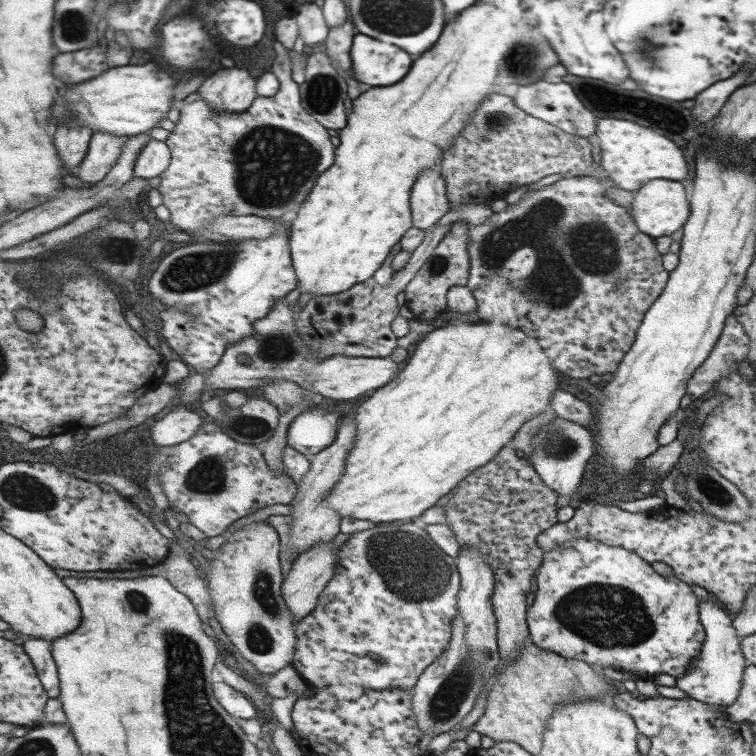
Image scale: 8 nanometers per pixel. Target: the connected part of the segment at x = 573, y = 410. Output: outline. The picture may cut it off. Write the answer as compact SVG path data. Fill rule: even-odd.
M562 389L556 390L550 409L554 409L558 417L579 423L583 427L590 428L596 423L596 415L590 405Z

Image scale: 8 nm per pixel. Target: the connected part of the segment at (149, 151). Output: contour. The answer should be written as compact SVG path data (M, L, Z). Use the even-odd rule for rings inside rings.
M150 139L148 146L137 161L135 174L139 177L154 178L167 172L167 167L171 165L171 149L164 141Z

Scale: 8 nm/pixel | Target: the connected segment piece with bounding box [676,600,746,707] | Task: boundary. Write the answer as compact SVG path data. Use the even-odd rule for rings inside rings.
M715 600L704 602L700 619L706 627L706 641L702 652L691 665L690 672L678 676L676 686L684 690L688 697L708 705L728 707L738 698L744 683L745 658L741 652L741 642L735 632L732 613L724 610Z

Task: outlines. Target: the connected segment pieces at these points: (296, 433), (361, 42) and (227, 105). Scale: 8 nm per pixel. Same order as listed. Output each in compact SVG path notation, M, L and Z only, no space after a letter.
M313 406L296 416L287 430L287 444L302 454L318 454L334 444L338 412Z
M358 32L354 35L350 56L352 76L371 87L388 86L402 80L412 66L408 52Z
M233 67L209 74L202 85L198 87L197 94L202 95L202 98L218 112L227 111L228 113L240 114L250 109L259 97L257 86L258 80L251 76L246 68Z

